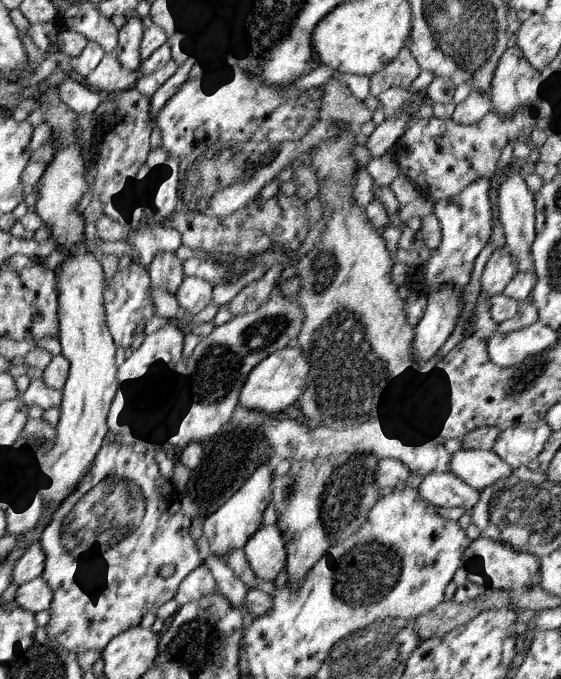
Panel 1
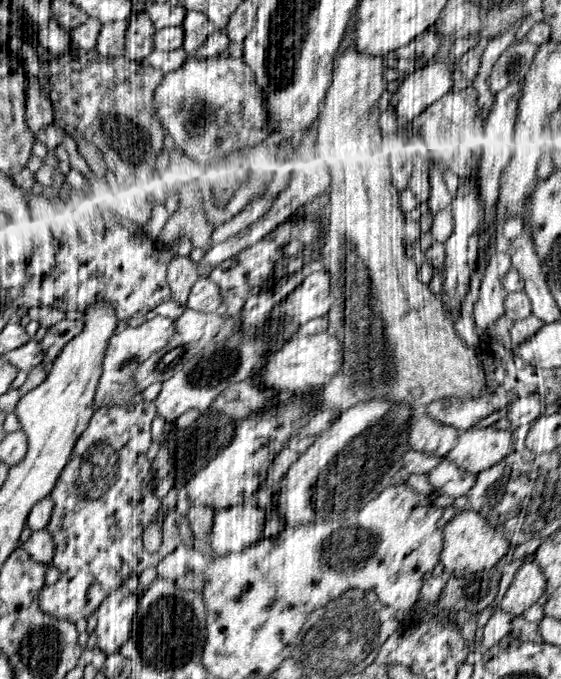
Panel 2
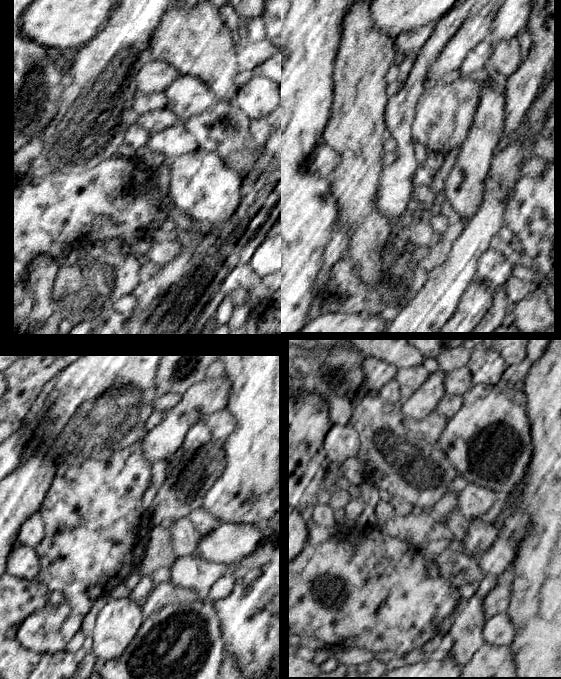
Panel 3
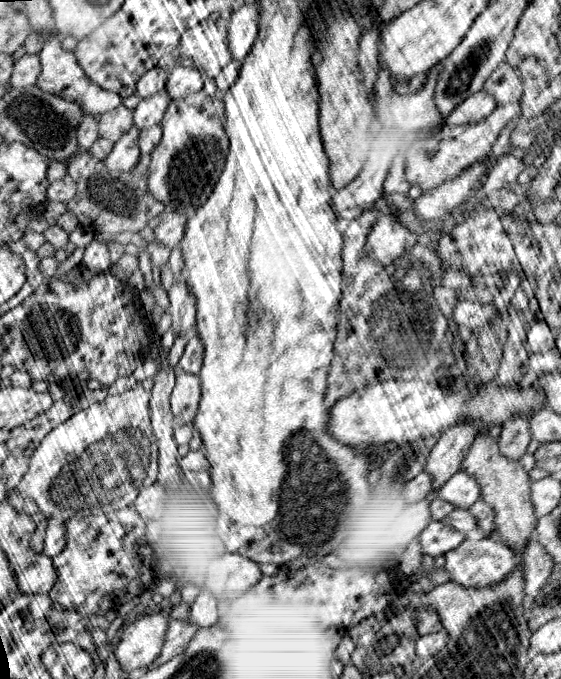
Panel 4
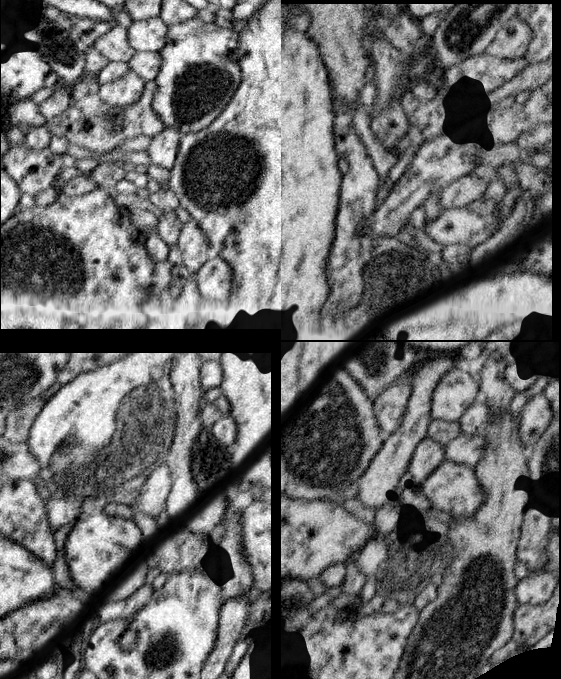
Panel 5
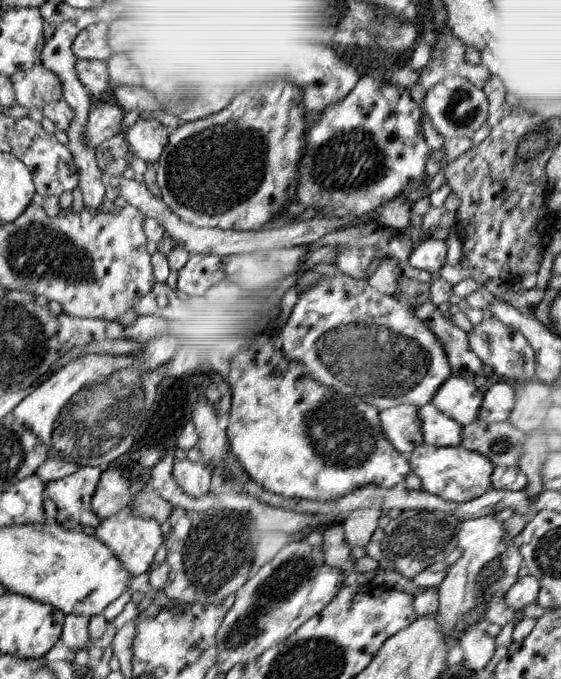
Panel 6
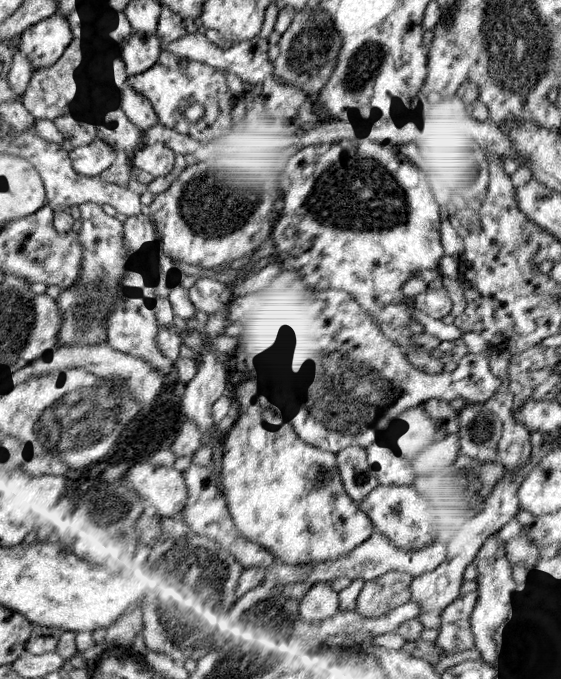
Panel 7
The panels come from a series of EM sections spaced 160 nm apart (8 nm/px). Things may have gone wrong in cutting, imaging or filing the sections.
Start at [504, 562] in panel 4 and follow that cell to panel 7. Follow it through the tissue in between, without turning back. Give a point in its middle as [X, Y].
[404, 518]

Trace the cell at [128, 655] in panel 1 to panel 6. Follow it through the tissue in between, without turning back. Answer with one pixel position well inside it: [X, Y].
[133, 540]

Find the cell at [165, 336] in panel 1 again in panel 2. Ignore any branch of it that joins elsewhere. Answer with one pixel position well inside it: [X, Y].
[124, 354]

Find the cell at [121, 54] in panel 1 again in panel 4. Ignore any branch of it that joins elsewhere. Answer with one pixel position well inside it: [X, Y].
[124, 154]

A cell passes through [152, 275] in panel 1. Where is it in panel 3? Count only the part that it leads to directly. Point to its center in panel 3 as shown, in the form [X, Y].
[466, 631]

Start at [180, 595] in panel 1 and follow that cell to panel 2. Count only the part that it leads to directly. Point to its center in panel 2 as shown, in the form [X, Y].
[253, 603]

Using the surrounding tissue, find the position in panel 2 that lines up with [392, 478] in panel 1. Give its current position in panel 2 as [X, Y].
[398, 463]

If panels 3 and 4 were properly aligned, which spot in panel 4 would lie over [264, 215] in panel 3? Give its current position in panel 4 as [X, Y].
[547, 595]

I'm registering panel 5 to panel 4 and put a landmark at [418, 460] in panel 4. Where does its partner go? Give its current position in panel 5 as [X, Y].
[403, 372]

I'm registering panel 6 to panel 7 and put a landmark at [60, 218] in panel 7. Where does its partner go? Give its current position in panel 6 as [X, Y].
[53, 219]

